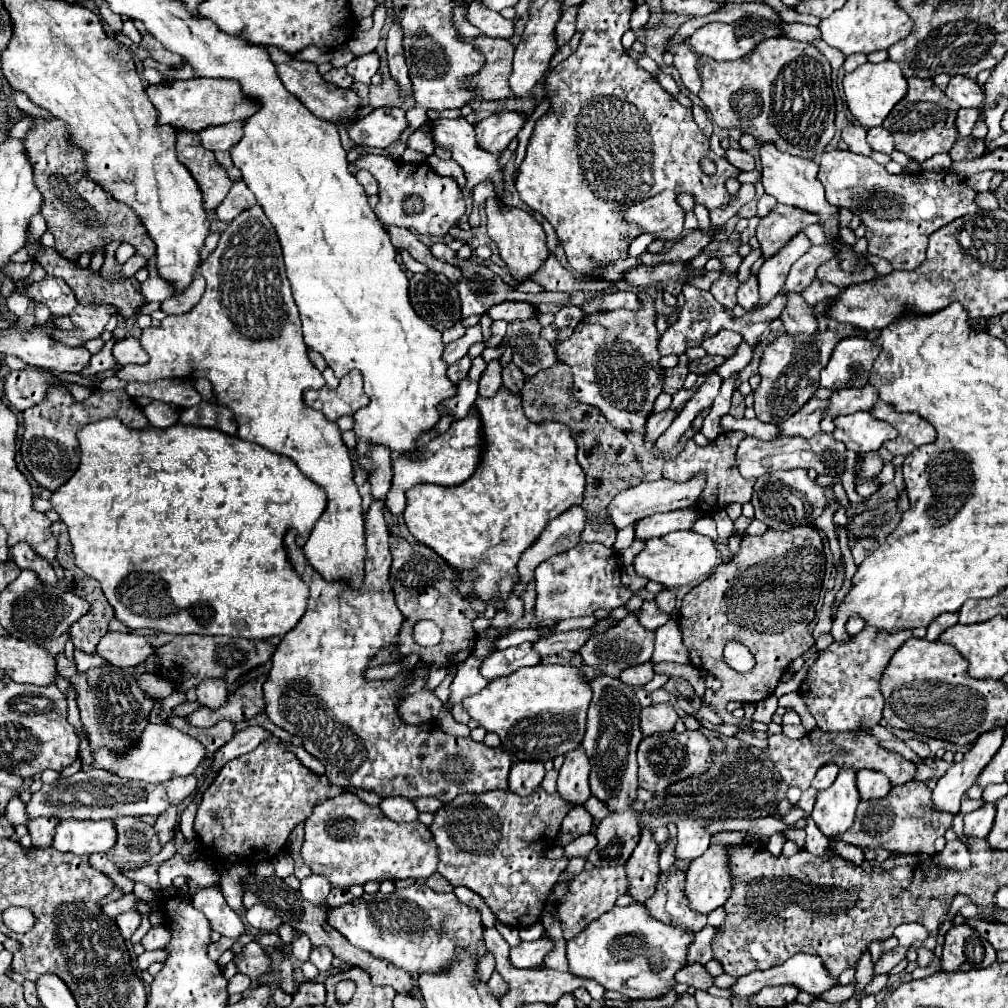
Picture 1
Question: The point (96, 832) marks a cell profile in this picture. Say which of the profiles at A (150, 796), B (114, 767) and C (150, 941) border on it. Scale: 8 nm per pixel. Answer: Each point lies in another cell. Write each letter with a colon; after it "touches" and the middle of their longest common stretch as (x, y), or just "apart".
A: touches (85, 819)
B: apart
C: apart

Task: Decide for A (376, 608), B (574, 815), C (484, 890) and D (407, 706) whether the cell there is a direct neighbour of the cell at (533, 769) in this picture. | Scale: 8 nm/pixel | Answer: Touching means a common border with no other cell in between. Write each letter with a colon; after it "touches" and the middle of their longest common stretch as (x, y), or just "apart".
A: touches (508, 774)
B: apart
C: touches (525, 795)
D: apart

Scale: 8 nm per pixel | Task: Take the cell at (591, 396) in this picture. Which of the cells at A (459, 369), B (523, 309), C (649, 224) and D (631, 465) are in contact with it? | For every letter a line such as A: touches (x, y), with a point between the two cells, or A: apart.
A: apart
B: apart
C: apart
D: touches (589, 404)

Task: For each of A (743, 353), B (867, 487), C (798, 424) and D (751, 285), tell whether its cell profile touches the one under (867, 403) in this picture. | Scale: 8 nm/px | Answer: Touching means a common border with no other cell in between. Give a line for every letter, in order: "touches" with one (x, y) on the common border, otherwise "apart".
A: apart
B: apart
C: touches (826, 409)
D: apart

